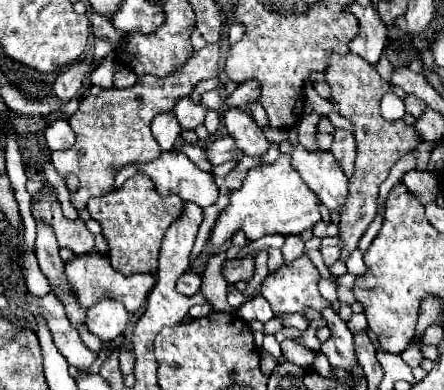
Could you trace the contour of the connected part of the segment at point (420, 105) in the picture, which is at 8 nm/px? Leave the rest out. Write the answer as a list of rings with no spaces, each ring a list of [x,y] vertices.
[[[408,95],[408,97],[404,99],[404,103],[406,103],[406,111],[408,111],[408,113],[412,113],[414,117],[420,117],[420,115],[422,115],[422,111],[426,109],[424,101],[416,99],[414,95]]]

